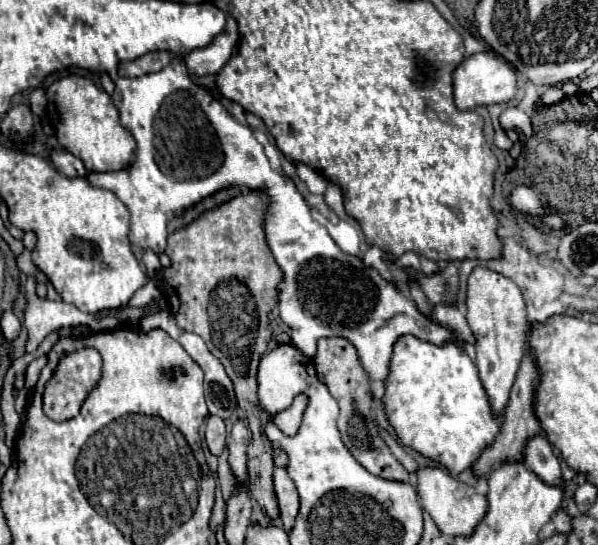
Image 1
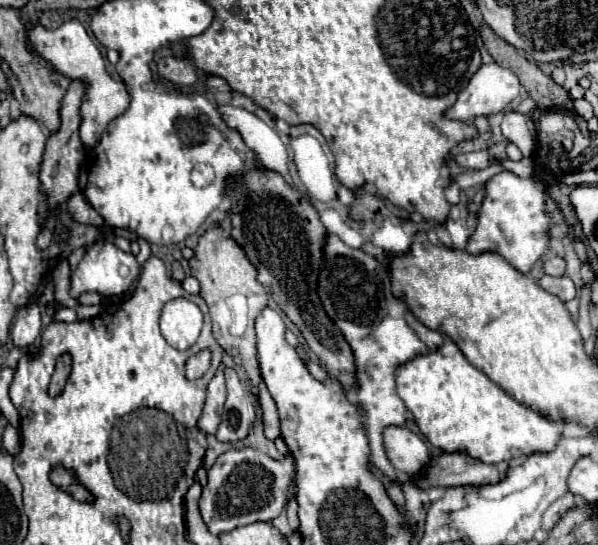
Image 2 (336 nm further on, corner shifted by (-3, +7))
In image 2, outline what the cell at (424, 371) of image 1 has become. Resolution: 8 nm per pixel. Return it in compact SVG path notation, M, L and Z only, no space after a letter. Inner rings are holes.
M445 339L439 351L431 351L427 355L419 355L413 361L401 365L397 369L397 393L405 401L407 409L413 413L421 433L445 453L465 453L473 459L483 463L507 463L513 457L533 455L533 453L549 453L557 447L565 421L551 421L537 411L529 409L527 405L515 401L507 395L499 385L495 385L483 371L473 367L461 349L451 341Z

